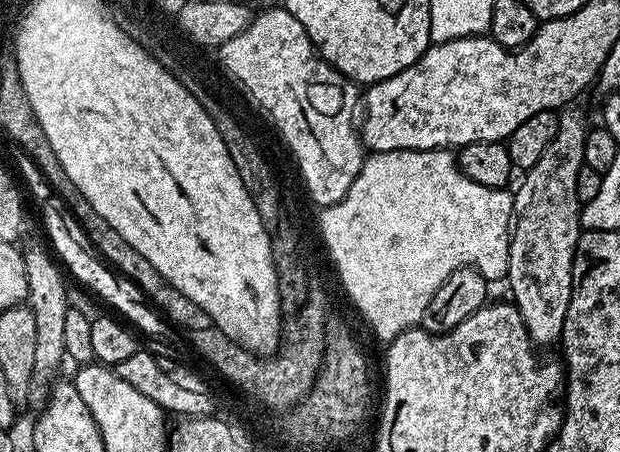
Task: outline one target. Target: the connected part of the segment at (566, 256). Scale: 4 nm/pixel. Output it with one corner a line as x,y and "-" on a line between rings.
569,105
558,114
559,129
555,133
555,137
551,140
551,145
547,145
547,150
544,151
543,157
539,157
539,161
535,161
533,167
528,168
524,172
525,180
518,185
517,191
513,195
513,221
511,224
511,234
509,237
509,274
507,276
507,284
509,283
509,291
511,302
516,307
518,313
523,317
523,325
529,334
530,344
536,345
538,348
549,347
560,344
561,334
563,333
563,321
567,321
567,305
571,305
571,293
573,292
573,262
577,256
577,242
583,234
581,225
581,208
582,203
575,193
575,184
579,177
579,169
585,166
585,158
583,157
583,145
585,144
585,133
587,124
585,124
585,115
581,111
576,111
576,106

